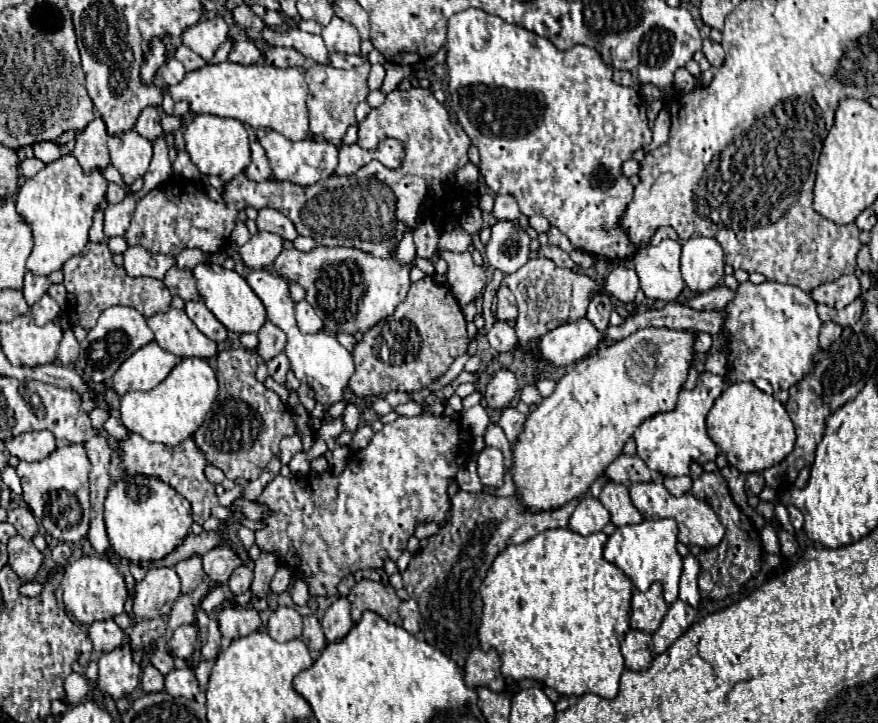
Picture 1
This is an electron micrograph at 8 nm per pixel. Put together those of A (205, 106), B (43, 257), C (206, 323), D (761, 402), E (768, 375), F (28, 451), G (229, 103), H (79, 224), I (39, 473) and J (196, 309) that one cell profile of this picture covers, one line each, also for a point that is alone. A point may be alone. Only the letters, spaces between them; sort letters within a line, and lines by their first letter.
A G
B H
C J
D
E
F
I

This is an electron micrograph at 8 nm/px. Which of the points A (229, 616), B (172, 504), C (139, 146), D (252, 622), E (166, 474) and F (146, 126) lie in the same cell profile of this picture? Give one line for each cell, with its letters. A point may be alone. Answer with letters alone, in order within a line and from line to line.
A D
B
C
E
F

